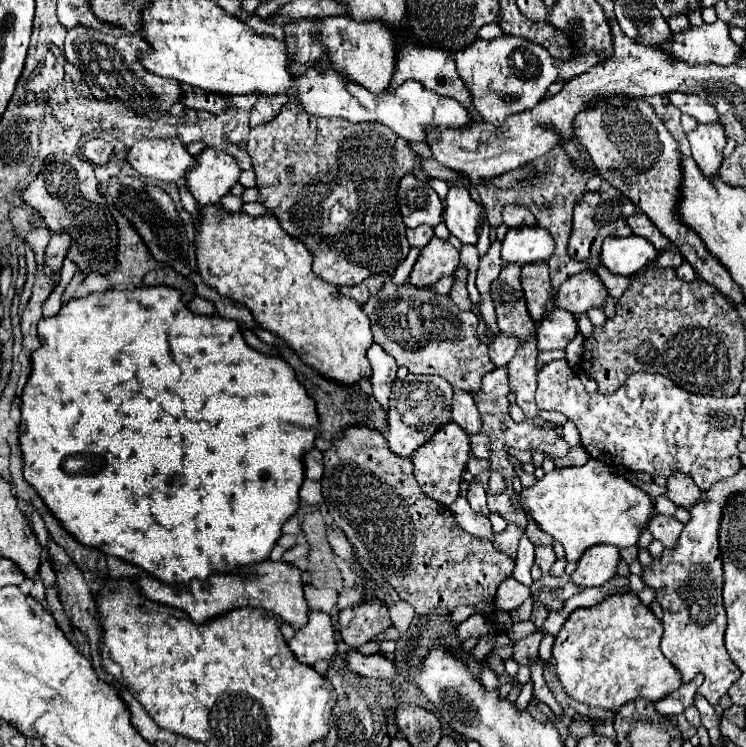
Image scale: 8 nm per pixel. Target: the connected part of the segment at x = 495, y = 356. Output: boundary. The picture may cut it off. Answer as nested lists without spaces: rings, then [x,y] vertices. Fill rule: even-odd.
[[[498,334],[496,340],[492,344],[488,344],[488,354],[490,354],[490,360],[494,366],[506,366],[512,356],[516,354],[516,348],[518,348],[518,340],[510,338],[510,336],[502,336]]]

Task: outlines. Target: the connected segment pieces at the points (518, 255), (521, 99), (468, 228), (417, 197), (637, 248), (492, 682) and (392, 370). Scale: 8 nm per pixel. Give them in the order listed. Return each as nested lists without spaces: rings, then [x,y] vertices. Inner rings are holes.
[[[522,226],[510,228],[502,242],[502,260],[524,264],[534,264],[548,260],[554,252],[554,238],[542,226]]]
[[[500,36],[494,40],[476,40],[466,52],[456,54],[456,70],[464,86],[472,92],[472,104],[484,122],[496,128],[506,122],[508,116],[534,108],[548,86],[558,80],[560,60],[552,58],[548,50],[532,40],[518,36]],[[506,96],[510,100],[506,100]]]
[[[454,186],[450,188],[446,200],[446,220],[450,234],[454,234],[462,244],[476,244],[480,236],[480,226],[486,218],[486,206],[476,202],[468,188]]]
[[[406,174],[398,184],[398,204],[408,228],[416,228],[420,224],[436,226],[442,214],[440,196],[414,174]]]
[[[608,236],[602,244],[600,264],[612,274],[632,276],[640,272],[646,266],[646,262],[654,260],[656,256],[658,250],[646,238]]]
[[[484,668],[482,670],[482,676],[480,676],[480,682],[486,690],[498,690],[500,688],[500,682],[498,682],[498,676],[490,670],[490,668]]]
[[[372,344],[368,348],[368,360],[372,364],[372,388],[374,388],[374,396],[376,400],[380,400],[380,404],[388,410],[388,396],[390,396],[390,388],[396,380],[396,360],[384,352],[384,348],[380,344]]]

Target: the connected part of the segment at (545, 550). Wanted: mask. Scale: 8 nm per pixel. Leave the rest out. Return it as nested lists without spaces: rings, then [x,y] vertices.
[[[536,546],[536,564],[540,566],[542,574],[550,574],[554,562],[556,562],[556,554],[552,546]]]

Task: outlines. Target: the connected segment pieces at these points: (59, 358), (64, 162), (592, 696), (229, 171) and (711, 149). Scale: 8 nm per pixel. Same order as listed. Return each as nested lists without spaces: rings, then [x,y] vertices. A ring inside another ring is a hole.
[[[142,286],[136,290],[116,290],[110,288],[106,292],[94,292],[88,294],[86,298],[72,298],[70,302],[62,304],[60,312],[52,318],[42,318],[38,322],[38,336],[42,346],[38,350],[32,352],[32,372],[28,378],[28,384],[24,386],[22,392],[22,424],[26,428],[26,432],[20,432],[20,448],[24,454],[24,478],[26,482],[30,482],[36,492],[42,496],[42,500],[46,502],[46,506],[50,508],[50,512],[54,512],[54,516],[58,516],[58,520],[62,520],[62,526],[68,532],[74,532],[74,536],[78,536],[78,540],[82,540],[82,544],[86,546],[96,546],[100,548],[104,554],[110,556],[118,556],[120,560],[126,560],[130,564],[136,564],[140,568],[144,568],[148,574],[152,574],[154,578],[162,580],[164,584],[182,584],[186,580],[198,578],[198,580],[206,580],[210,574],[240,574],[242,568],[254,566],[258,562],[264,562],[272,548],[276,546],[278,538],[282,536],[282,526],[288,518],[292,518],[292,514],[300,508],[300,486],[304,482],[304,454],[308,450],[314,448],[314,440],[318,438],[318,412],[316,412],[316,404],[314,400],[308,396],[306,388],[296,380],[294,370],[290,368],[290,364],[286,364],[286,360],[278,358],[278,356],[268,356],[262,352],[256,352],[254,348],[250,348],[242,336],[240,326],[234,320],[226,320],[220,316],[198,316],[194,312],[190,312],[182,300],[182,292],[170,286]],[[172,474],[180,474],[180,480],[172,480]]]
[[[58,154],[48,158],[38,178],[22,192],[22,198],[28,206],[36,208],[52,234],[68,234],[72,244],[66,252],[66,258],[78,266],[82,274],[110,274],[118,268],[116,260],[116,242],[118,242],[118,224],[106,208],[104,196],[98,192],[98,180],[94,168],[88,160],[80,156]]]
[[[634,592],[612,594],[596,606],[576,608],[568,616],[564,628],[556,634],[556,640],[554,640],[552,658],[554,658],[556,672],[558,672],[558,680],[562,682],[568,696],[572,696],[574,700],[584,702],[592,708],[618,710],[620,706],[624,706],[636,698],[646,698],[650,702],[658,702],[682,686],[680,672],[660,652],[662,632],[664,632],[662,622],[652,614],[650,606],[640,602],[638,594],[634,594]]]
[[[204,148],[198,156],[198,168],[186,174],[186,186],[200,206],[214,204],[238,182],[240,172],[234,156],[216,148]]]
[[[698,124],[694,132],[688,134],[688,142],[692,146],[692,156],[708,180],[718,180],[722,166],[722,150],[726,146],[726,136],[722,124]]]

